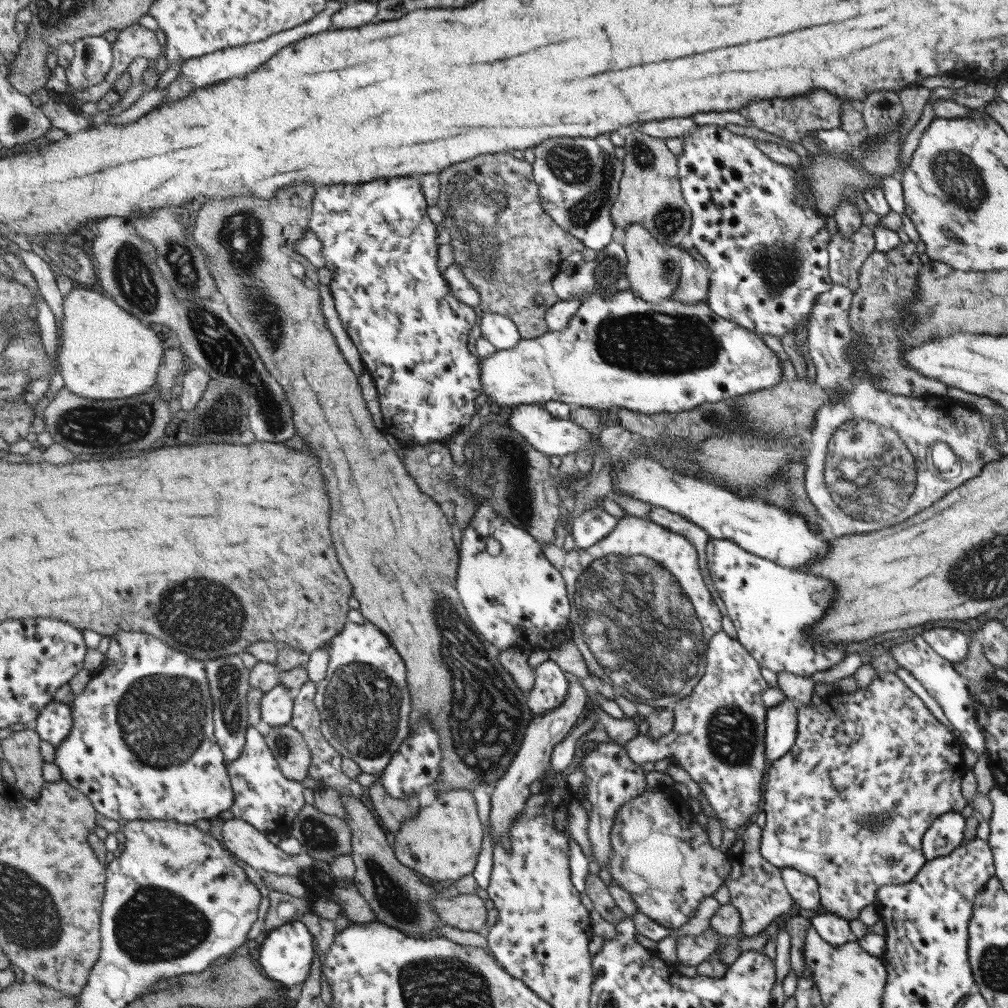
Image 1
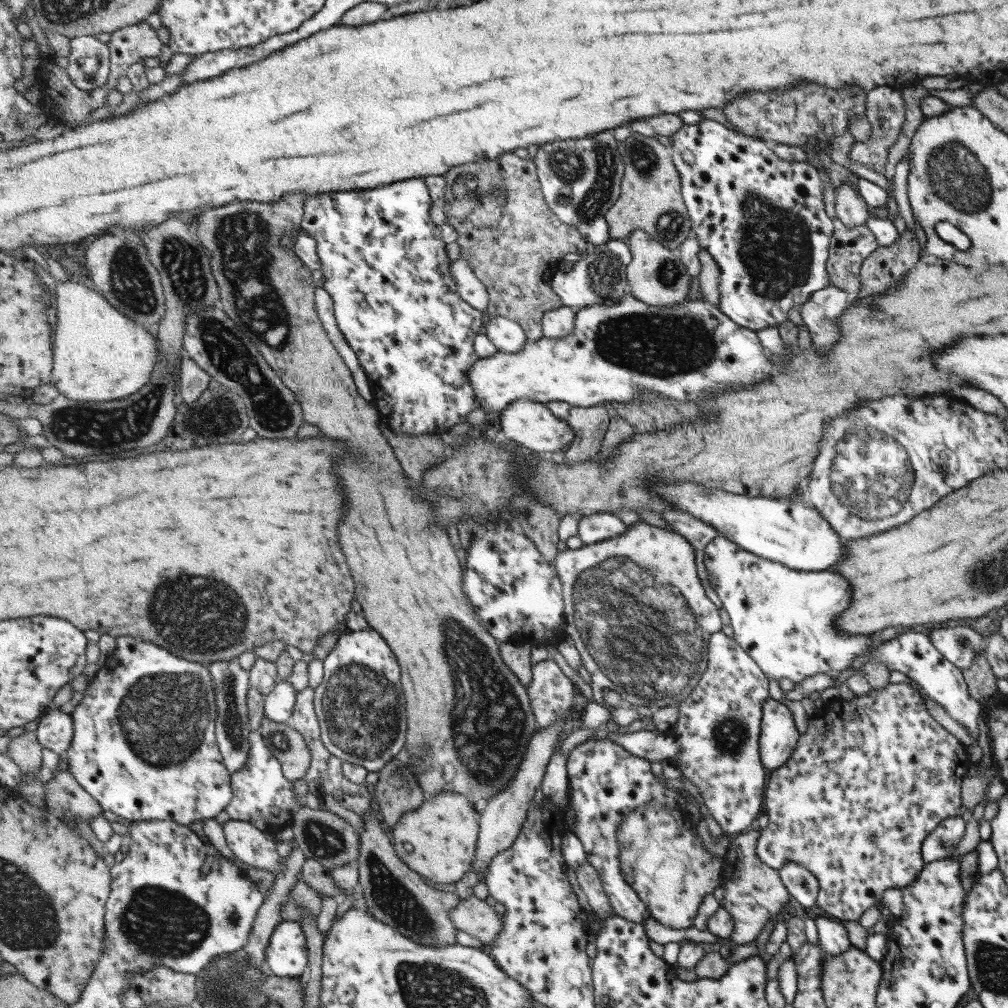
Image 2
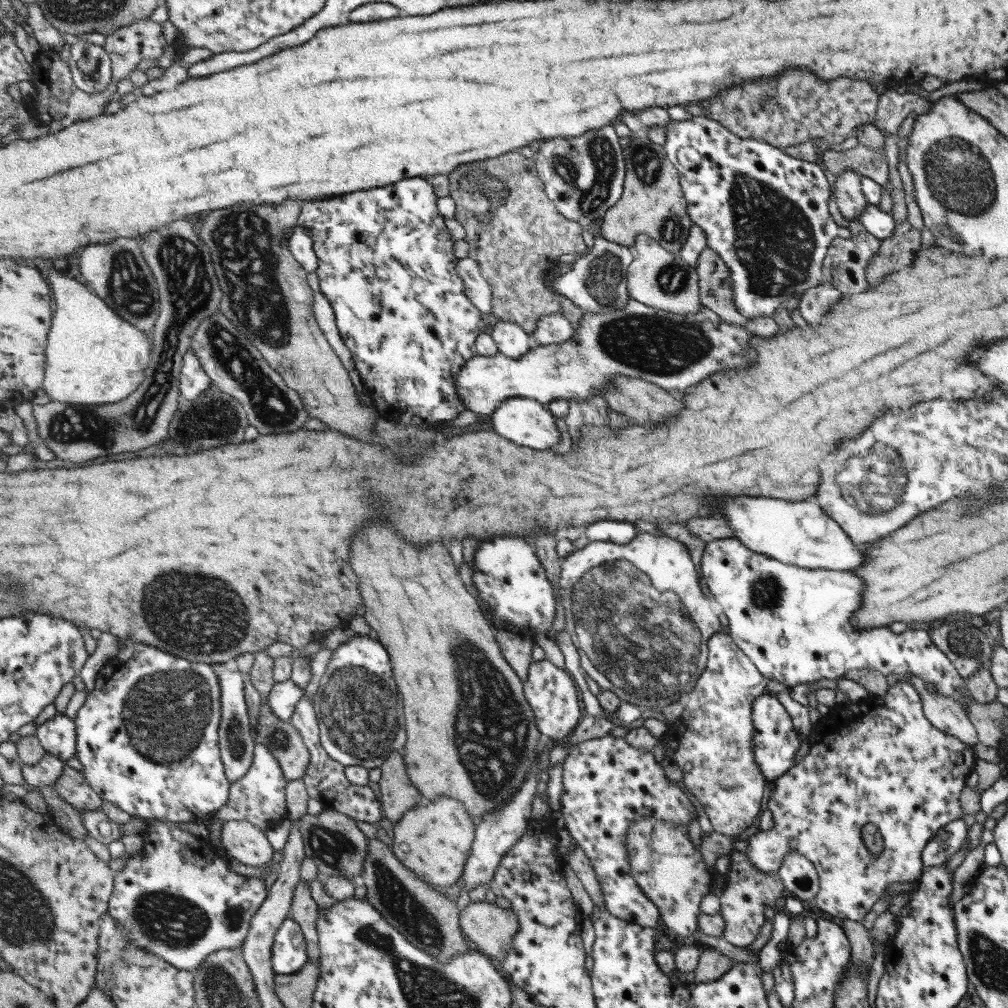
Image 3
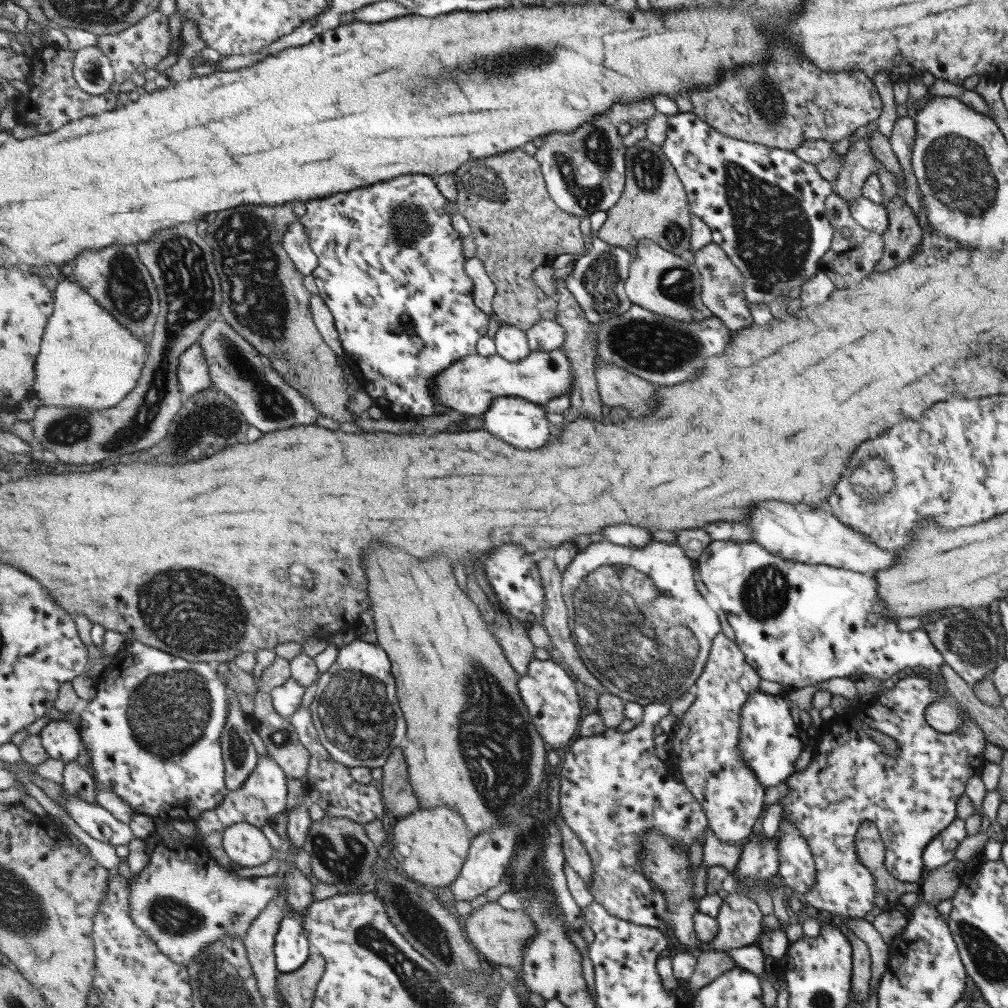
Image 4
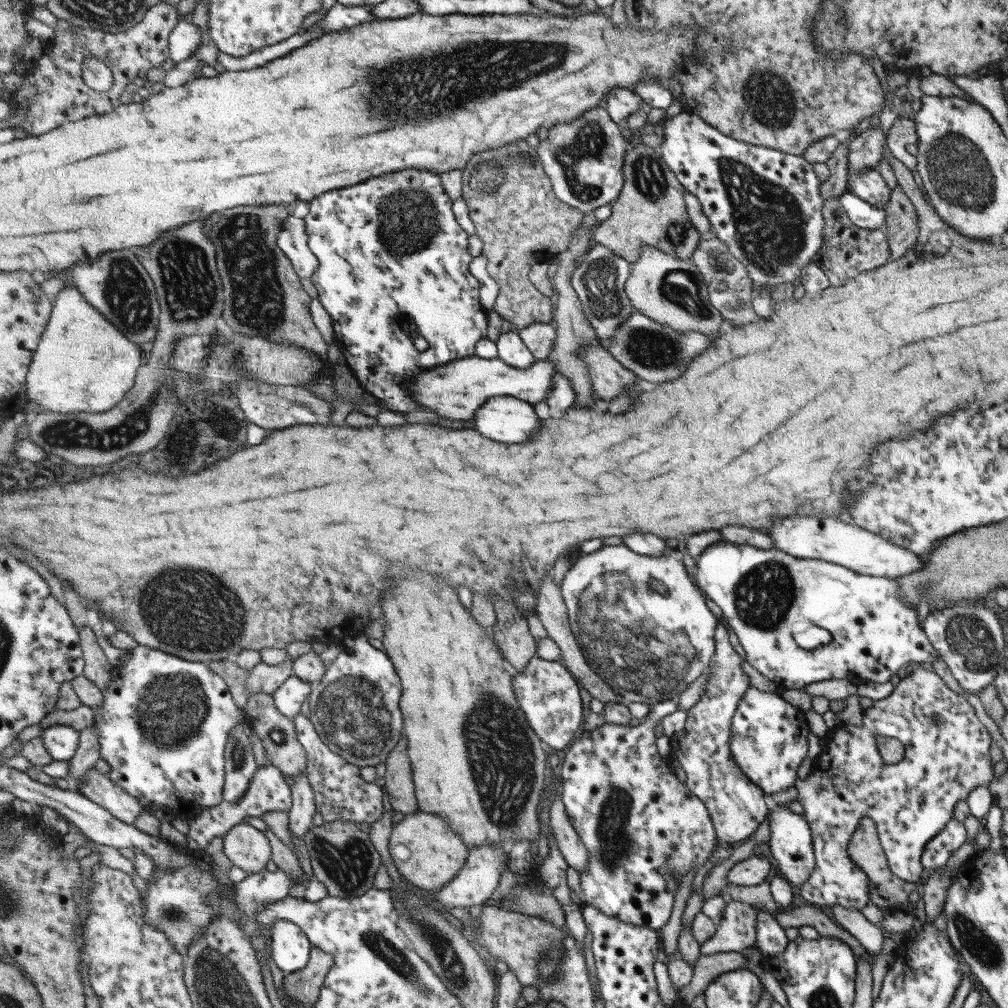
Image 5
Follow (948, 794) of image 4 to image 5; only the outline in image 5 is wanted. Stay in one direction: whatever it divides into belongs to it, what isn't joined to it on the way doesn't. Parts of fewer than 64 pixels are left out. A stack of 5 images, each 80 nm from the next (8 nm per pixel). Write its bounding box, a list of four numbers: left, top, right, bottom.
[792,667,994,912]

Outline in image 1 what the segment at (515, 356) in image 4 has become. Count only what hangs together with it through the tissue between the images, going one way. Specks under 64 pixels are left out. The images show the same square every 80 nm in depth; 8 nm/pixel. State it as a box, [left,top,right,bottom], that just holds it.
[480,312,522,350]

